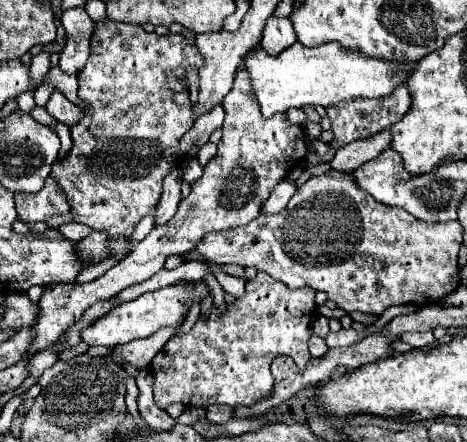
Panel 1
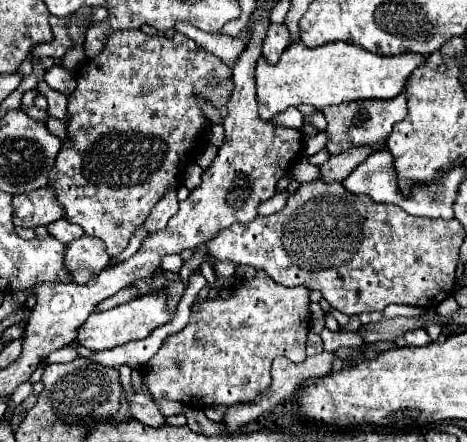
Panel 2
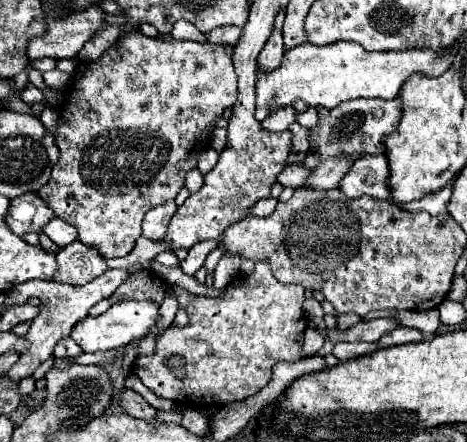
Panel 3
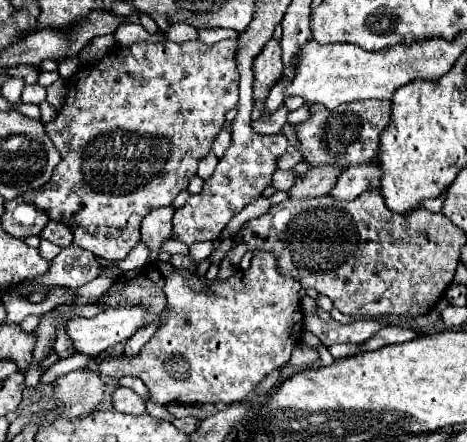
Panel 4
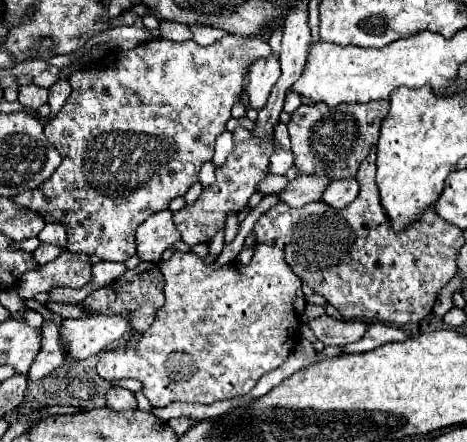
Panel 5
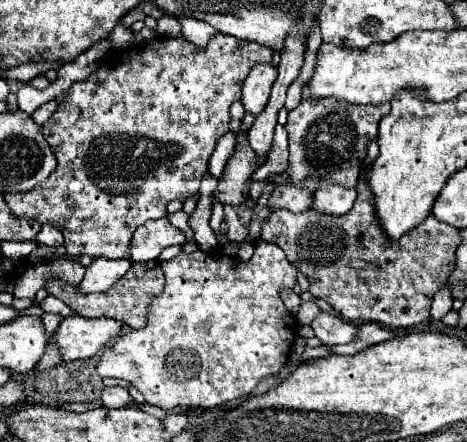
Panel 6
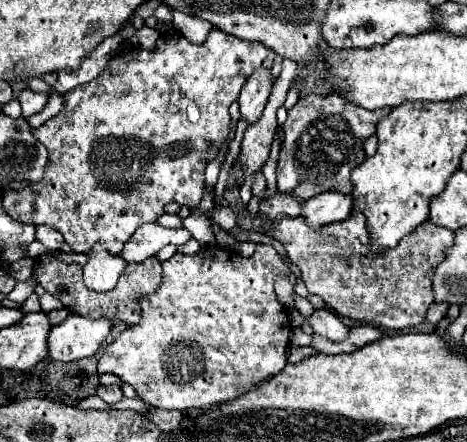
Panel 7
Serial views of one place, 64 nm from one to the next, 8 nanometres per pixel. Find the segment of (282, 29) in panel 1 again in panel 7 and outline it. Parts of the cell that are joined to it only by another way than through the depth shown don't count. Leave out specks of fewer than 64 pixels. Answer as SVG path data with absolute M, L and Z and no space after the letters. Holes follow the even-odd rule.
M264 70L254 72L248 78L248 82L244 84L240 98L238 98L238 104L240 104L242 120L248 126L260 120L262 110L266 106L266 100L270 96L270 90L272 90L272 76L270 76L270 72L264 72Z

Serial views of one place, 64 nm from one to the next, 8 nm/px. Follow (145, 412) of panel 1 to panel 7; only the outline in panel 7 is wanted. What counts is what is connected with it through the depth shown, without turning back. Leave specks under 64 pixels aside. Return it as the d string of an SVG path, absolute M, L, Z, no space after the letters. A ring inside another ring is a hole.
M100 384L100 386L96 388L96 394L98 394L104 402L108 402L108 404L116 404L118 400L124 398L120 386L102 386L102 384Z

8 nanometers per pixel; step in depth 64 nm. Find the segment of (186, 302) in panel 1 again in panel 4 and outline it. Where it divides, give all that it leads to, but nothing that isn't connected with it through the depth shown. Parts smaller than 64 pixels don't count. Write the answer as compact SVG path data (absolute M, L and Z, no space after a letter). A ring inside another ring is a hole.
M126 306L104 310L94 318L72 318L66 322L66 332L74 350L96 358L104 350L126 342L138 328L142 328L146 310L142 306Z

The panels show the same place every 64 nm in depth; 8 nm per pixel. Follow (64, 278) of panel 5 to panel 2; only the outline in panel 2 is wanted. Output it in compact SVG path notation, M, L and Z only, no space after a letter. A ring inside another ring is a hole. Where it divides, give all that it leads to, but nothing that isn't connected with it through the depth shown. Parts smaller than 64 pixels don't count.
M82 236L70 242L64 250L64 266L72 276L74 284L86 284L98 276L110 264L104 244L90 236Z

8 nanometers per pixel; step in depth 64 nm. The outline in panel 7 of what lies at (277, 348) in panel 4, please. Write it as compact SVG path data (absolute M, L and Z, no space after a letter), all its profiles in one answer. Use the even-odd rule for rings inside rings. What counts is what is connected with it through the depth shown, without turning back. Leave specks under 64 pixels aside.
M258 244L250 258L218 246L202 248L194 256L176 252L170 260L162 262L160 286L140 298L140 322L128 326L104 348L98 360L98 374L116 374L122 382L134 386L138 398L154 408L204 410L234 400L240 392L278 374L286 366L292 326L274 294L274 278L280 270L286 270L286 264L270 244Z

